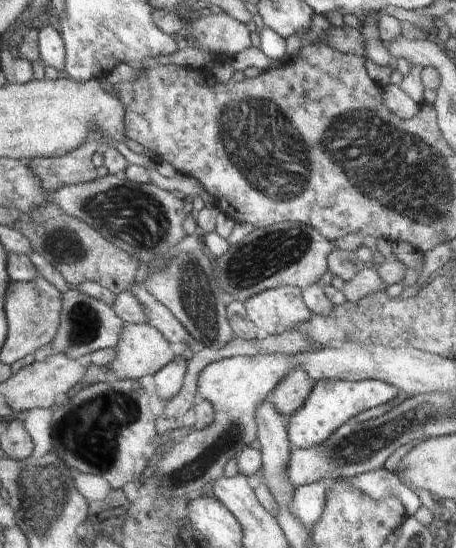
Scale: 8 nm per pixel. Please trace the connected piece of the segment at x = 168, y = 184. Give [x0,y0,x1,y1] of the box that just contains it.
[145,159,213,203]

